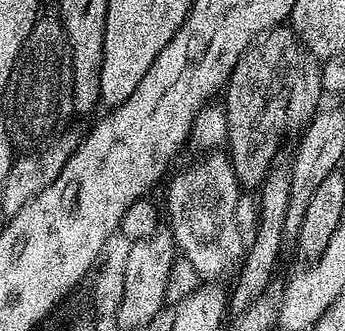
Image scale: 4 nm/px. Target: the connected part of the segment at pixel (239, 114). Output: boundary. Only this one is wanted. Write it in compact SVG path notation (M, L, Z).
M288 25L264 32L242 53L222 92L228 126L226 155L241 188L259 188L277 162L280 142L287 135L299 136L321 110L320 98L326 95L321 70L317 56L308 52Z

